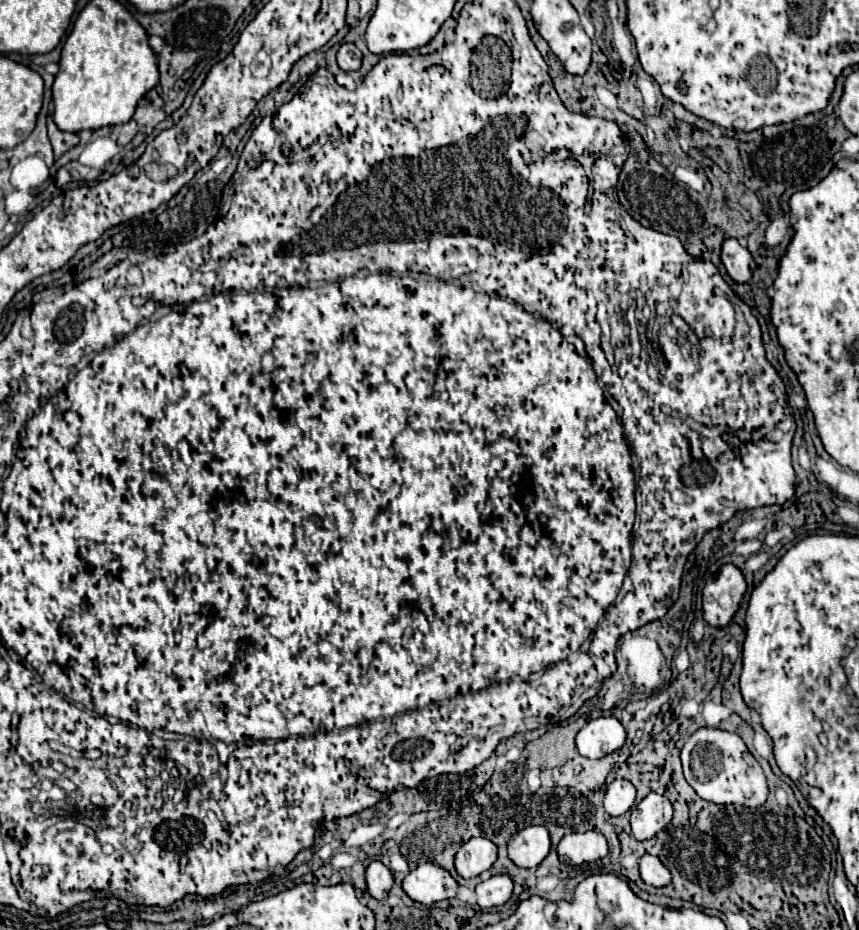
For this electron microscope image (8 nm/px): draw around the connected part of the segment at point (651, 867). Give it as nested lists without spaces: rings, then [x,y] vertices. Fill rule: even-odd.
[[[644,855],[640,859],[640,877],[650,887],[666,887],[670,883],[670,871],[654,855]]]

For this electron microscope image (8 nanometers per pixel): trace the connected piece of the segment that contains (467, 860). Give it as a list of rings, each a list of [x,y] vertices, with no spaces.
[[[474,837],[460,847],[454,859],[454,867],[460,877],[470,879],[488,871],[496,861],[496,845],[486,837]]]

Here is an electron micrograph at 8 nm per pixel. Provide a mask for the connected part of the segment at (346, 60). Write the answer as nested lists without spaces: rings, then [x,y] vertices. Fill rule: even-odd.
[[[344,43],[338,49],[338,65],[344,71],[356,71],[356,69],[360,69],[360,65],[362,65],[362,53],[360,53],[360,49],[356,45],[352,45],[352,43]]]

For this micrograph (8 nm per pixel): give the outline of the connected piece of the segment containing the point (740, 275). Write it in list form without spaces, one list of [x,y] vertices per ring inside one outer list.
[[[726,239],[722,245],[722,263],[736,283],[748,283],[756,269],[750,251],[738,239]]]

